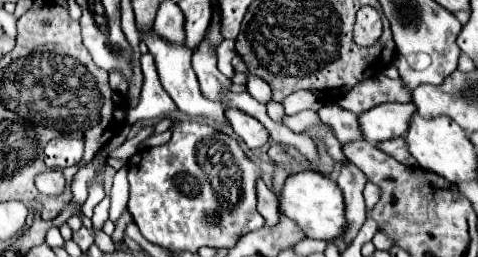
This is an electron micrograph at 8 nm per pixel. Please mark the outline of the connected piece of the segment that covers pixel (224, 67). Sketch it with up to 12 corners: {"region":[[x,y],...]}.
{"region":[[225,39],[217,49],[217,67],[229,79],[235,41]]}

